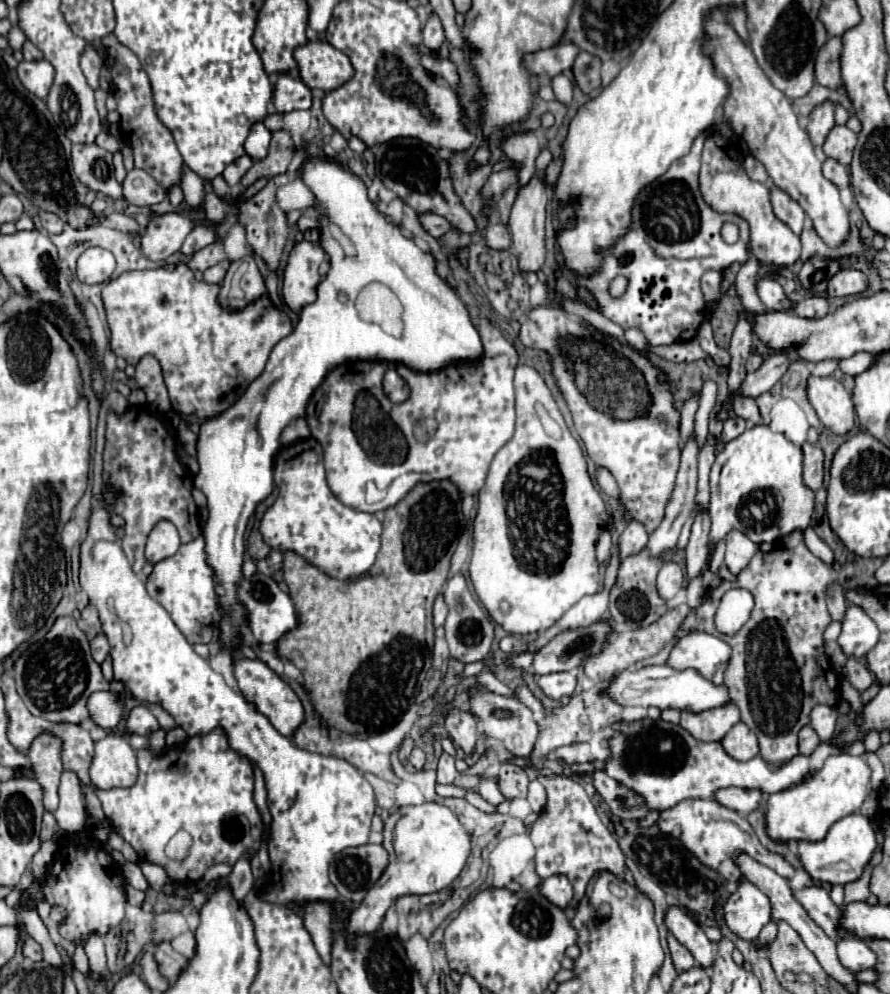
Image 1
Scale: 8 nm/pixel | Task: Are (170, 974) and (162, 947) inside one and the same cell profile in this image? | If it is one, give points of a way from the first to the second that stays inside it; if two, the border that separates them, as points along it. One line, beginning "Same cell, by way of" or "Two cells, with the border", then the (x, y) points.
Same cell, by way of (166, 961)

